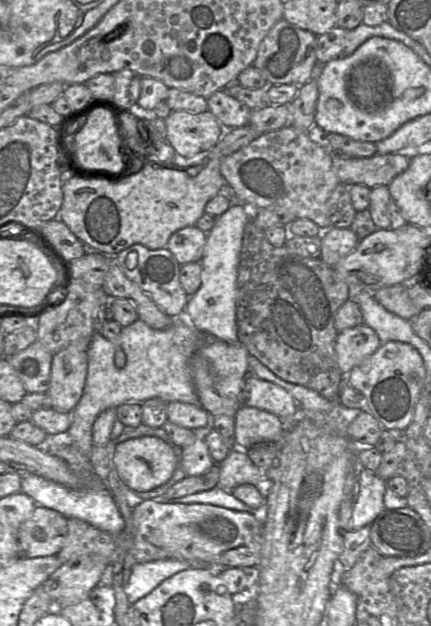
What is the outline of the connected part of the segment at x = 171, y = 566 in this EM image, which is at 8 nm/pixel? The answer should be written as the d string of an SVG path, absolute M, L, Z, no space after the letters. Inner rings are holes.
M158 560L136 564L131 571L126 595L129 605L143 598L173 575L191 568L204 568L206 563L187 563L178 560Z

